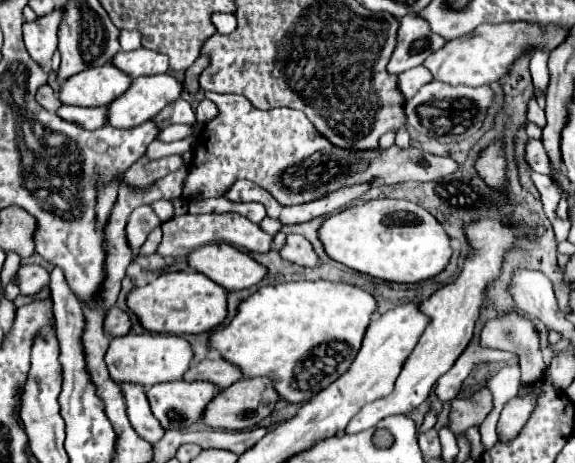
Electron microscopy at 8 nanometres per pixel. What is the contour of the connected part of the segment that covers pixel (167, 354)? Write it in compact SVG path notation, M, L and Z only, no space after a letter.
M129 333L125 337L113 337L105 353L109 375L115 383L137 383L153 387L157 383L181 379L193 359L191 345L179 335L155 335L155 333Z

